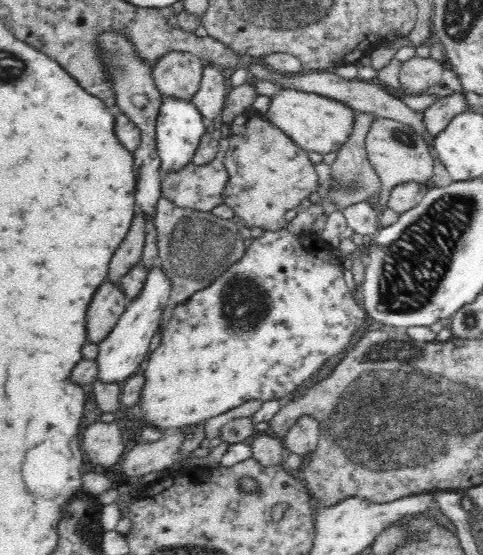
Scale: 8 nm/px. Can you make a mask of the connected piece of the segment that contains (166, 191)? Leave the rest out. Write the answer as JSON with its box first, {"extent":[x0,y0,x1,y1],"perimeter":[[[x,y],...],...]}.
{"extent":[161,123,231,211],"perimeter":[[[224,123],[220,130],[222,138],[218,141],[218,154],[216,158],[205,165],[195,165],[194,163],[183,164],[179,169],[161,170],[161,196],[171,200],[175,206],[182,208],[190,208],[191,210],[210,211],[214,205],[223,203],[221,202],[220,191],[223,189],[227,181],[227,172],[224,168],[224,154],[228,150],[231,135],[231,123]]]}

